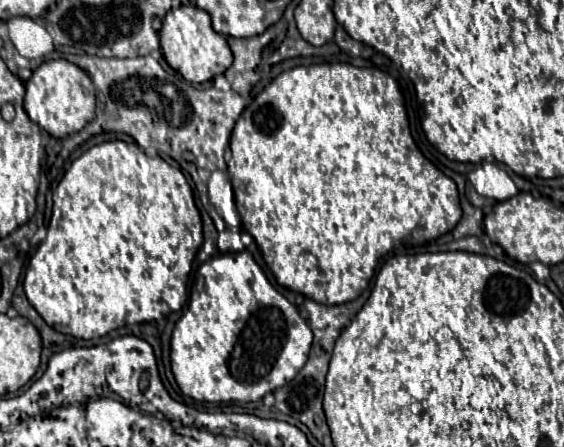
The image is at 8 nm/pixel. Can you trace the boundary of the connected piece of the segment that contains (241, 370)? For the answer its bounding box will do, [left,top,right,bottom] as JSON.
[171,252,313,402]

